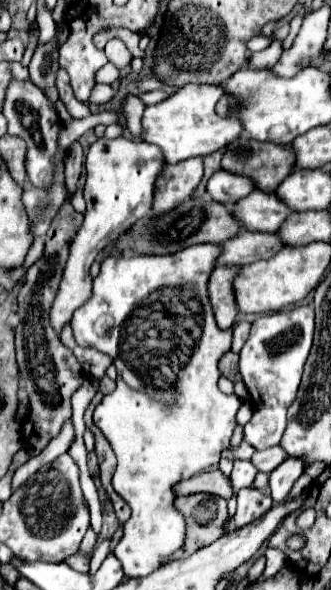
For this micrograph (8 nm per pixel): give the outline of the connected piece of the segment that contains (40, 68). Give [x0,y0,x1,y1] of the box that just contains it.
[29,37,59,109]

